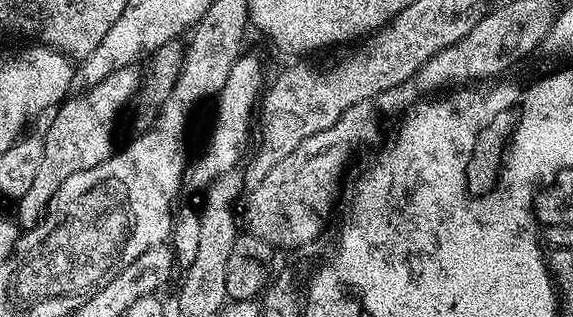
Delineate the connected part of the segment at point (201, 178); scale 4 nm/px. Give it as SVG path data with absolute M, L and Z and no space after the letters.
M249 51L242 52L235 67L231 67L231 75L227 75L227 83L223 83L215 98L217 114L213 117L213 130L209 133L209 142L206 143L205 150L185 166L183 185L186 190L190 189L191 192L200 194L208 189L215 178L232 173L238 168L237 160L245 149L245 132L249 129L249 116L252 113L254 116L255 106L262 100L263 86L266 84L264 81L265 69L261 66L260 59Z

